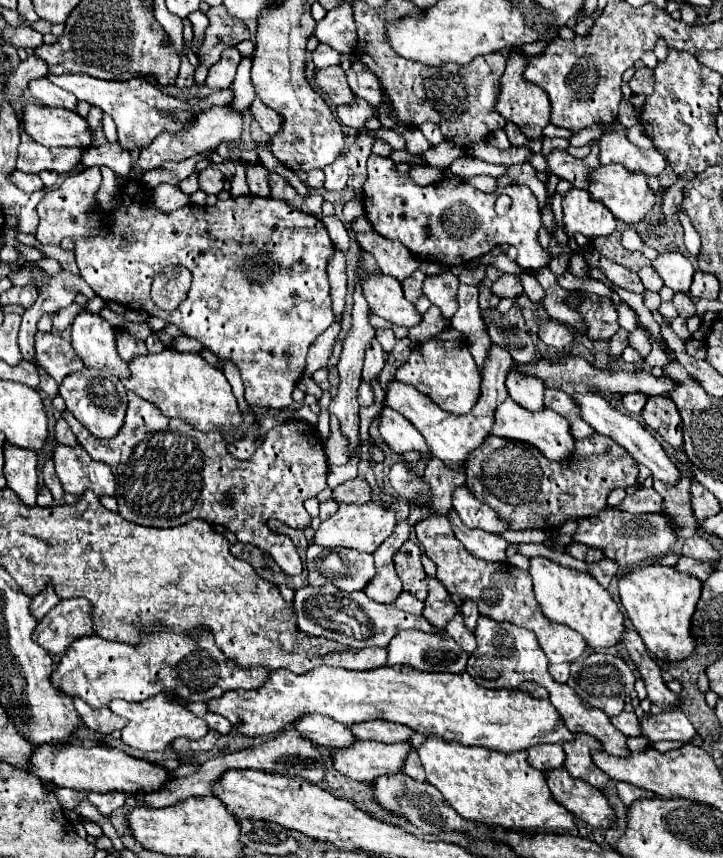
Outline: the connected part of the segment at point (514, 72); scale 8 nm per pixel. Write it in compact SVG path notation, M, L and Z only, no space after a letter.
M522 54L508 56L508 64L500 80L500 96L496 102L496 112L502 114L506 120L514 122L526 134L528 140L540 140L544 126L550 124L550 100L542 88L524 80L522 76L524 64L526 64L526 58Z

